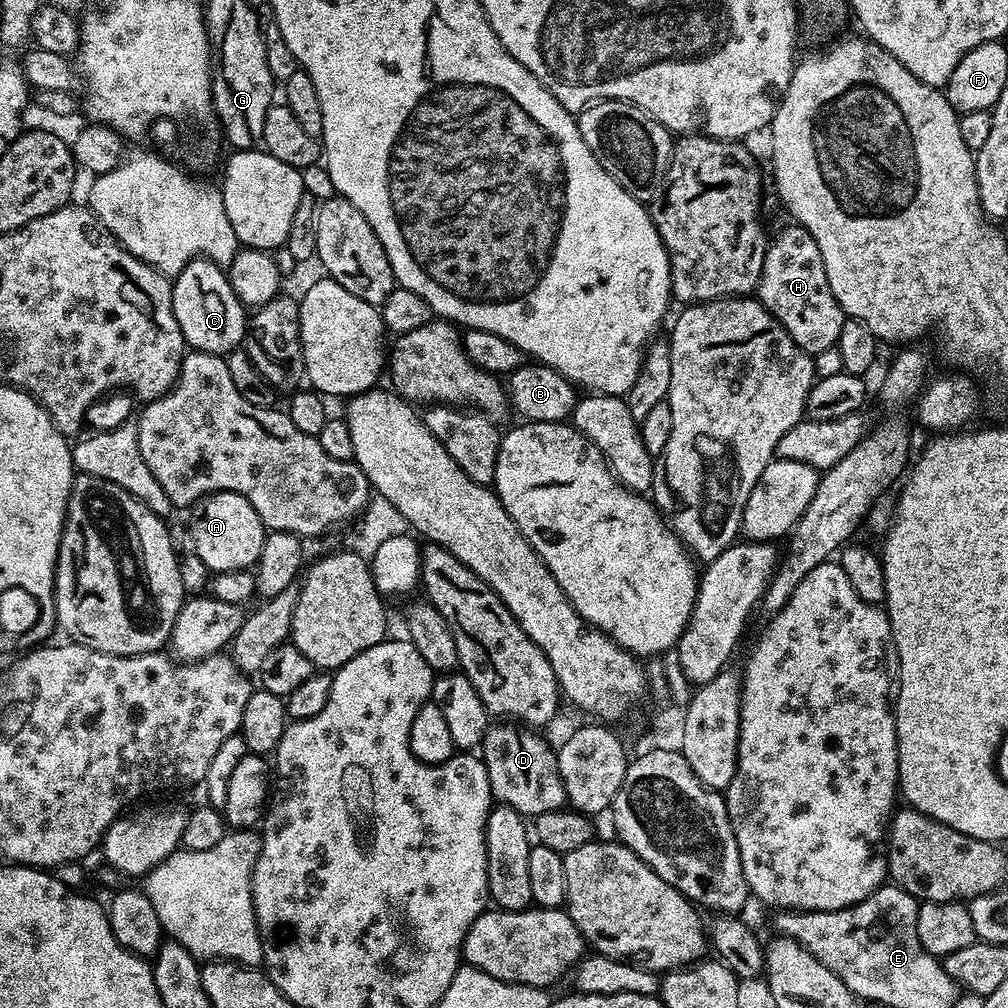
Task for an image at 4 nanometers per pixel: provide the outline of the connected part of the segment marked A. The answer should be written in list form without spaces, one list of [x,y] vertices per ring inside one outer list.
[[[212,492],[191,505],[191,512],[194,554],[206,562],[209,573],[242,572],[259,561],[266,529],[254,506],[242,494]]]

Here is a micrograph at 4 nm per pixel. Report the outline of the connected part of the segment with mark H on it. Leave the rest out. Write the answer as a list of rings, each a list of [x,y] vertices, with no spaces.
[[[792,222],[789,225],[789,228],[782,229],[773,240],[771,237],[767,241],[760,284],[756,287],[754,296],[763,308],[770,310],[770,314],[774,314],[774,318],[778,318],[778,322],[786,330],[786,334],[790,334],[790,338],[794,338],[794,342],[799,348],[806,350],[809,354],[815,354],[836,346],[836,339],[846,317],[830,290],[830,282],[826,282],[826,270],[822,262],[822,254],[818,254],[818,242],[814,242],[811,234],[799,224]]]

